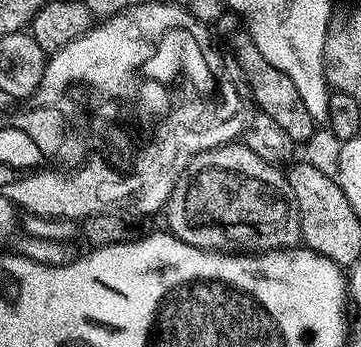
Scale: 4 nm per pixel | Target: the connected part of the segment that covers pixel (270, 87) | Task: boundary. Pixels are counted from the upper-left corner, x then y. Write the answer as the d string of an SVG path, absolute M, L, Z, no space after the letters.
M238 30L238 33L231 38L230 48L234 51L234 60L238 63L247 86L250 87L249 99L252 98L258 103L255 104L257 111L268 114L268 118L274 119L279 124L280 130L284 130L284 134L288 134L288 138L295 145L305 144L308 138L312 138L316 123L312 115L308 114L304 100L300 98L300 93L296 90L292 79L288 78L284 71L272 66L272 63L260 54L260 50L256 50L256 42L252 42L252 38L245 30Z

